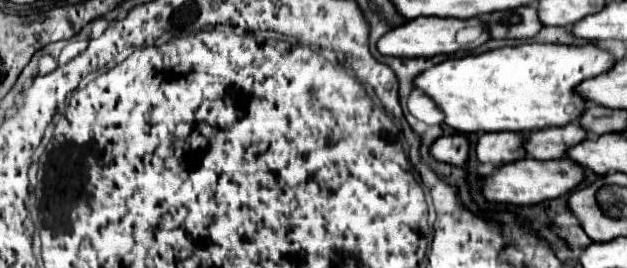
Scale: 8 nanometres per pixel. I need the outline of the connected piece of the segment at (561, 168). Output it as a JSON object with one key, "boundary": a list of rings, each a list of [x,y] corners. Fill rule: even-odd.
{"boundary":[[[561,157],[561,159],[549,159],[549,161],[537,161],[537,159],[519,159],[515,163],[499,167],[493,175],[485,179],[483,195],[487,201],[501,201],[501,203],[515,203],[515,205],[531,205],[545,199],[555,199],[561,195],[567,195],[573,191],[587,175],[587,169],[583,165],[575,163],[573,159]]]}

